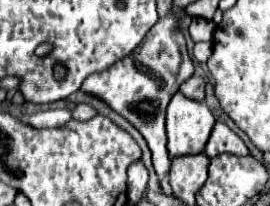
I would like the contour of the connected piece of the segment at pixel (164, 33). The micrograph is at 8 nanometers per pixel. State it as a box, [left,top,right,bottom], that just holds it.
[82,16,194,178]

